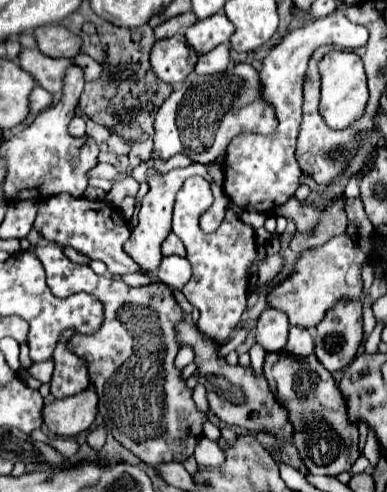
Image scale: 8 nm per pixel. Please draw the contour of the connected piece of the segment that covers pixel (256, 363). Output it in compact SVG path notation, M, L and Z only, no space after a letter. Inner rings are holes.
M255 344L249 354L251 354L251 368L253 368L255 376L261 376L261 368L263 368L263 362L265 362L265 350L259 344Z

